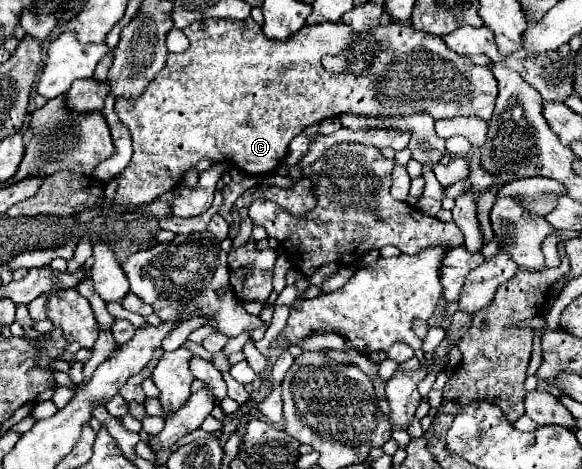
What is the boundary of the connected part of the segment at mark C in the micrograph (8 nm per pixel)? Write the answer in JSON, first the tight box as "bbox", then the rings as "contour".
{"bbox":[115,16,497,204],"contour":[[[247,16],[245,20],[207,18],[207,20],[201,20],[201,22],[195,22],[195,24],[187,26],[183,32],[187,32],[187,38],[189,38],[191,46],[185,52],[181,52],[181,54],[169,54],[165,68],[149,82],[149,86],[143,90],[143,94],[137,100],[135,98],[117,98],[115,100],[115,112],[117,112],[119,120],[129,128],[131,138],[133,138],[133,158],[131,158],[129,166],[121,174],[117,174],[117,192],[115,192],[115,202],[117,204],[145,204],[145,202],[151,202],[151,200],[159,198],[161,194],[165,194],[171,188],[175,188],[181,182],[185,170],[193,168],[203,158],[229,162],[231,166],[243,170],[245,174],[253,174],[253,176],[273,172],[283,162],[283,158],[287,154],[287,148],[289,148],[289,142],[297,134],[301,134],[305,128],[309,128],[313,124],[319,124],[319,122],[323,122],[327,118],[335,118],[335,116],[339,116],[343,112],[359,112],[359,114],[365,114],[365,116],[403,116],[405,112],[429,112],[433,116],[433,120],[455,118],[455,116],[479,116],[485,122],[489,122],[491,114],[493,114],[495,100],[497,100],[497,80],[495,80],[493,72],[487,66],[475,66],[467,56],[459,56],[459,54],[451,52],[441,38],[431,36],[431,34],[423,34],[423,32],[419,32],[419,30],[415,30],[411,26],[403,26],[403,24],[387,24],[387,26],[375,28],[375,32],[371,32],[375,36],[375,40],[381,44],[383,50],[377,54],[375,62],[363,72],[363,76],[353,76],[353,74],[347,74],[347,72],[333,74],[333,72],[327,72],[321,66],[323,56],[327,56],[327,54],[341,54],[355,40],[355,36],[351,36],[351,30],[347,28],[347,24],[341,24],[341,22],[339,24],[305,26],[305,28],[301,28],[295,36],[291,36],[285,42],[265,38],[265,34],[261,32],[261,26],[251,16]]]}

